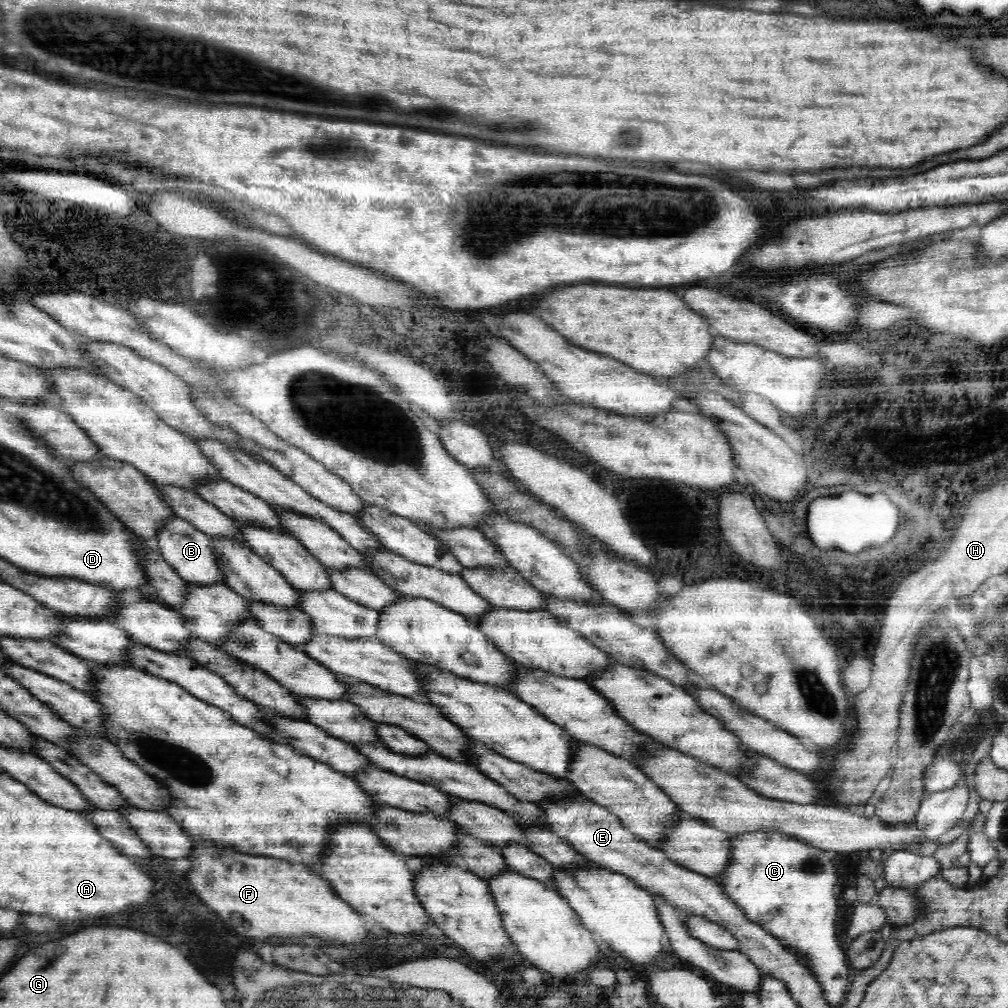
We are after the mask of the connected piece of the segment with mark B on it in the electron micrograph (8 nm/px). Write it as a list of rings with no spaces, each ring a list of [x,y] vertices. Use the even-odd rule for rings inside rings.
[[[178,516],[168,518],[162,532],[156,536],[154,546],[162,553],[164,560],[174,568],[174,571],[186,582],[198,587],[226,585],[221,572],[212,537],[194,525]]]

